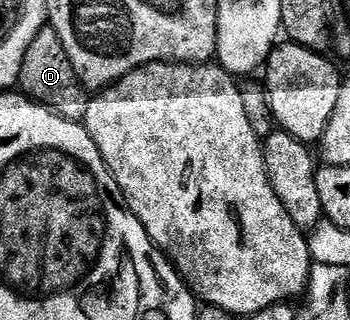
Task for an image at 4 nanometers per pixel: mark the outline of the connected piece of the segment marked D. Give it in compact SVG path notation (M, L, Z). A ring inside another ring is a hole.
M51 26L42 29L30 44L26 58L22 62L18 88L28 99L46 105L67 120L77 122L83 121L84 109L88 107L90 101L89 89L74 70L74 62L70 62L70 54L66 52L62 38L58 36L58 30L54 30Z

